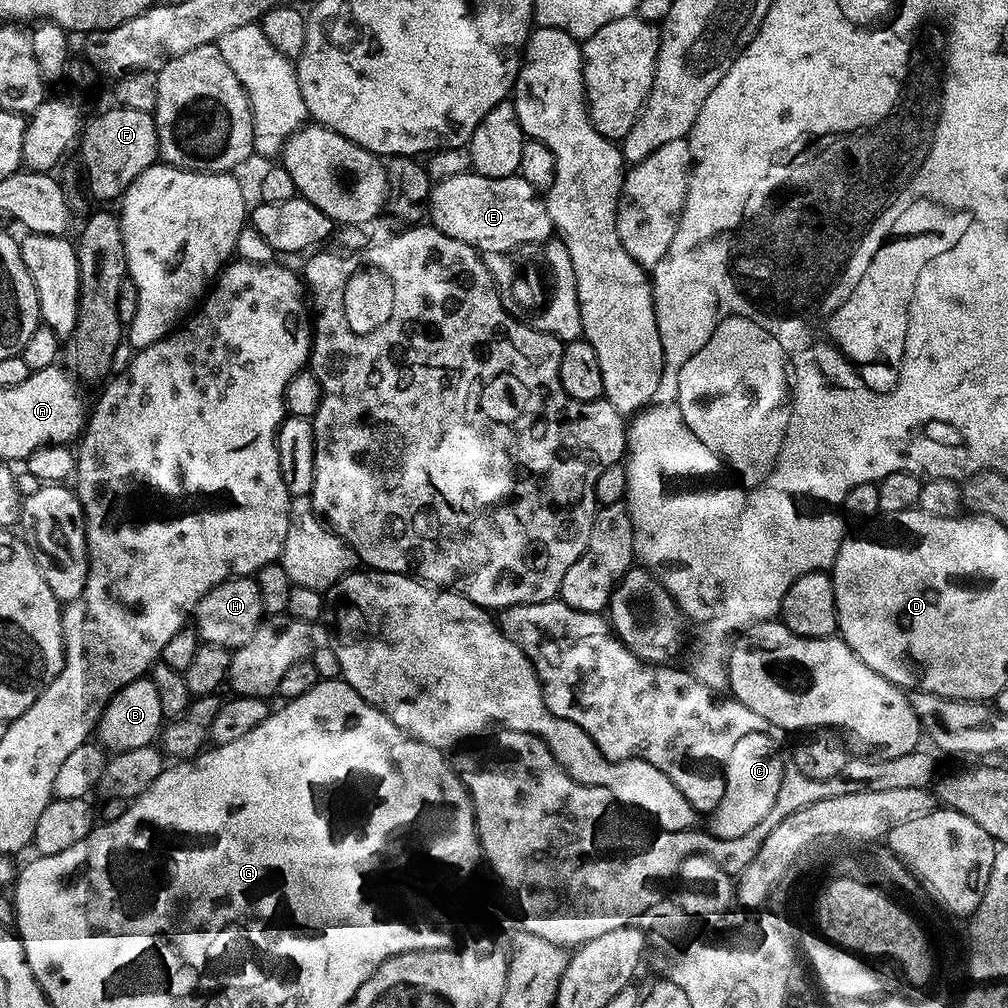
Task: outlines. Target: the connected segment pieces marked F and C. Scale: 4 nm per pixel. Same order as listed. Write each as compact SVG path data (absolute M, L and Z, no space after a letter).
M111 106L101 116L85 123L78 140L80 164L84 167L84 180L96 200L112 200L123 196L124 192L160 155L158 130L153 113L142 110L126 110Z
M748 736L730 759L730 779L727 781L729 797L718 815L712 820L712 829L720 836L740 836L752 829L770 809L780 790L784 776L784 763L777 755L777 746L765 736Z

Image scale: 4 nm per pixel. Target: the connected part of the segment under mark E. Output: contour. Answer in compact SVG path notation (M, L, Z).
M469 170L437 181L432 187L428 216L431 225L440 233L454 238L455 241L466 242L476 251L489 255L510 252L522 245L544 243L551 239L555 231L547 201L519 174L506 178L490 178Z

